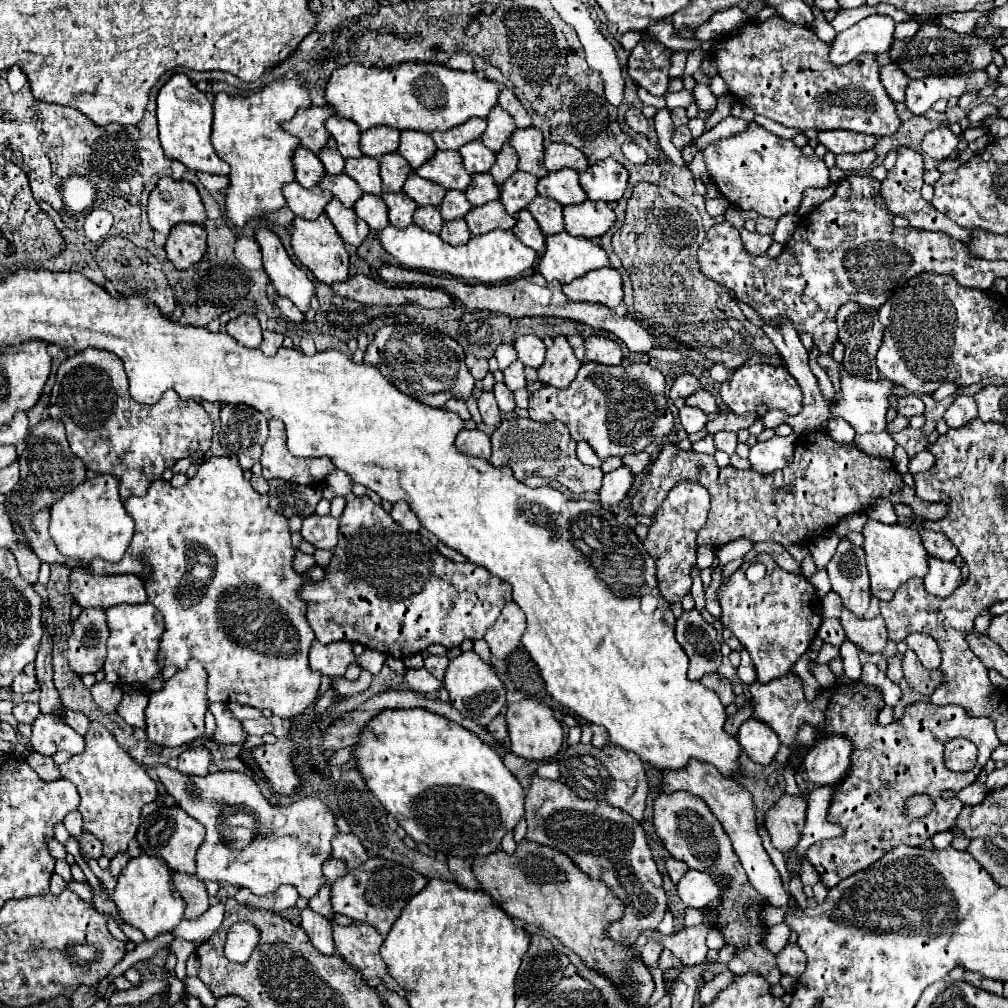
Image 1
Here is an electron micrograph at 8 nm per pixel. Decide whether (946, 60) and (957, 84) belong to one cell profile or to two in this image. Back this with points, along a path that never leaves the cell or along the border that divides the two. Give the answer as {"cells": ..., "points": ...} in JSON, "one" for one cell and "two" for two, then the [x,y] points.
{"cells":"two","points":[[911,80],[923,79],[924,77],[929,76],[952,76],[955,74],[963,75],[970,74],[976,71],[986,70]]}

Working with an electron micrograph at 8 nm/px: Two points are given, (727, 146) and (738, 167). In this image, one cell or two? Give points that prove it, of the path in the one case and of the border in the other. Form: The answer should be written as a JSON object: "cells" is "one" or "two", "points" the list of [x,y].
{"cells":"one","points":[[736,157]]}

